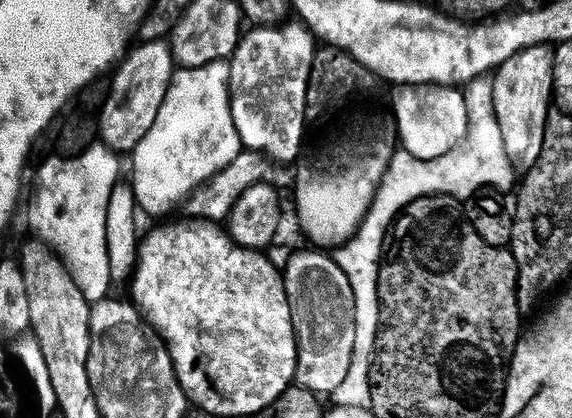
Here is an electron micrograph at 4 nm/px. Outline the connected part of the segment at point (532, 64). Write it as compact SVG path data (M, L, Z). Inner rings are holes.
M539 45L532 48L526 48L517 55L505 61L498 67L497 74L499 78L497 84L499 92L494 93L494 100L497 102L497 121L501 128L500 138L502 140L504 153L509 157L517 158L522 155L528 158L540 156L543 142L545 141L546 122L551 115L551 94L553 85L553 64L556 51L550 45Z

